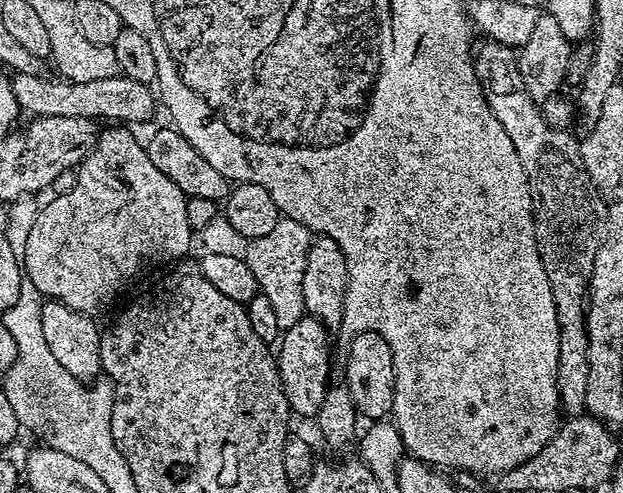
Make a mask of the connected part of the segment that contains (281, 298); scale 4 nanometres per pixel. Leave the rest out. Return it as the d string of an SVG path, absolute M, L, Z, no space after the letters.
M278 218L275 229L263 237L255 237L244 244L243 258L258 282L260 294L271 301L275 317L282 329L295 325L306 314L303 305L303 269L307 265L307 253L311 232L299 221Z

